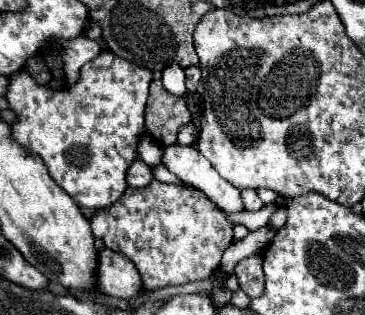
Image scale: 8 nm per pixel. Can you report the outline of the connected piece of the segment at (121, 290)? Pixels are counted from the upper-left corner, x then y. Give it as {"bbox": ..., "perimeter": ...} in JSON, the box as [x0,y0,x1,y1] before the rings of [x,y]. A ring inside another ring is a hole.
{"bbox":[95,249,141,299],"perimeter":[[[103,249],[99,253],[99,263],[95,271],[95,287],[105,293],[119,299],[133,299],[137,297],[141,289],[141,277],[139,271],[131,261],[127,261],[125,255],[115,253],[111,249]]]}

